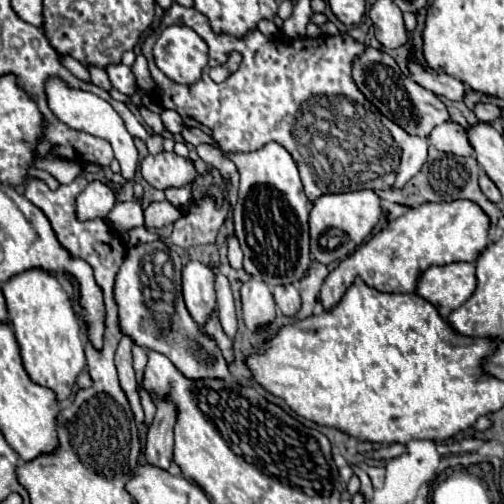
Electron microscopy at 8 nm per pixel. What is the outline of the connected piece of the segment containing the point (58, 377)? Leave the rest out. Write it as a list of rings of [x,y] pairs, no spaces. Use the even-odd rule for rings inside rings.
[[[30,268],[6,280],[2,284],[2,292],[28,376],[40,386],[52,388],[58,400],[68,398],[76,384],[76,376],[86,366],[86,356],[84,342],[80,338],[80,324],[62,280],[54,272]]]

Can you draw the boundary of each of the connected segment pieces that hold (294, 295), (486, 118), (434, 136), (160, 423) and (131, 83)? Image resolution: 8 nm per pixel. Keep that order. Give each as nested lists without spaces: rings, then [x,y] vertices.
[[[292,284],[274,288],[272,296],[274,296],[274,302],[284,316],[296,316],[296,312],[300,310],[302,302],[300,302],[300,296],[298,296],[298,290]]]
[[[478,102],[478,104],[474,104],[472,110],[474,110],[476,118],[482,122],[492,122],[500,116],[500,108],[496,104],[490,104],[490,102]]]
[[[444,122],[444,124],[436,126],[428,134],[428,140],[436,150],[456,154],[456,156],[472,156],[470,144],[466,142],[466,130],[464,130],[464,126],[460,126],[456,122]]]
[[[160,400],[156,404],[156,418],[148,430],[148,442],[146,442],[146,460],[148,464],[168,470],[172,460],[172,446],[174,446],[174,418],[176,410],[174,404]]]
[[[124,64],[108,66],[106,72],[108,72],[108,76],[110,76],[112,86],[114,86],[118,92],[122,92],[122,94],[126,94],[126,96],[134,96],[134,94],[138,92],[136,78],[134,78],[134,74],[132,74],[132,70],[130,70],[128,66],[124,66]]]

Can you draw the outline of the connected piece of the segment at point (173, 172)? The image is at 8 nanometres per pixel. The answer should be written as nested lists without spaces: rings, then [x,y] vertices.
[[[160,152],[156,156],[146,156],[140,162],[140,172],[144,180],[154,188],[186,186],[196,180],[196,168],[188,158],[174,152]]]

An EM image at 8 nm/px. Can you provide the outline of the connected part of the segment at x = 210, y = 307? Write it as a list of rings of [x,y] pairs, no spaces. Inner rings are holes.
[[[188,262],[182,270],[182,294],[190,316],[198,324],[206,324],[216,310],[216,276],[210,266],[202,262]]]

